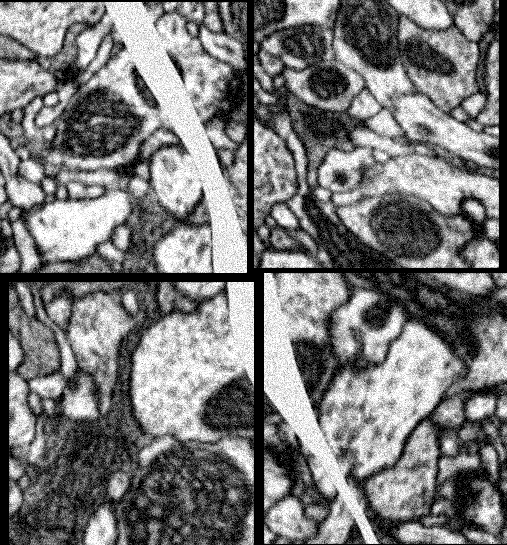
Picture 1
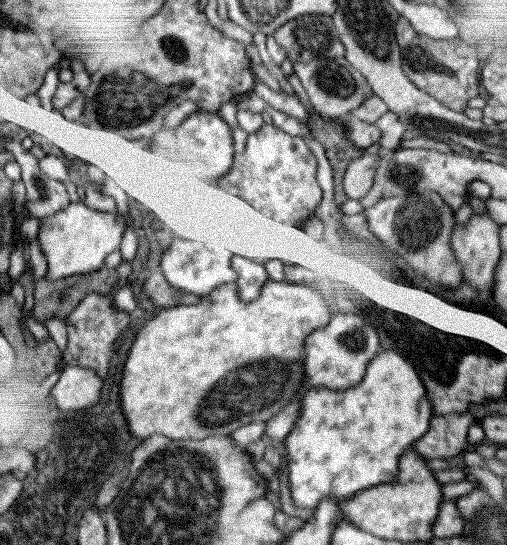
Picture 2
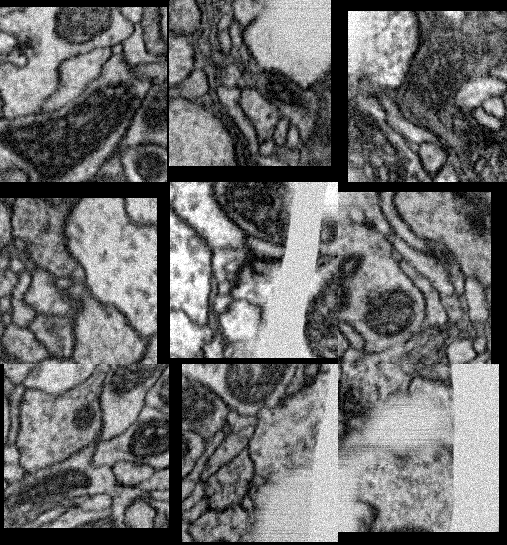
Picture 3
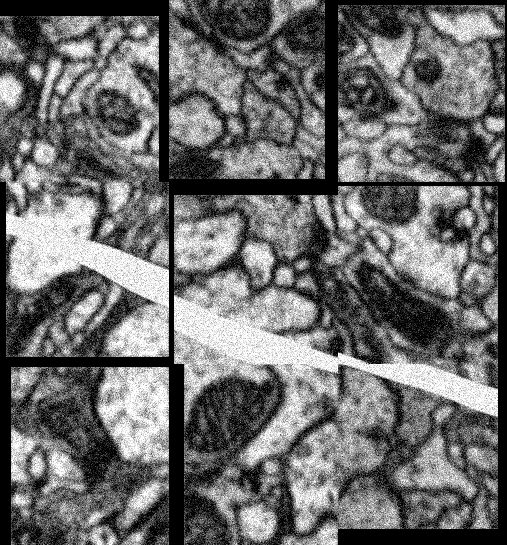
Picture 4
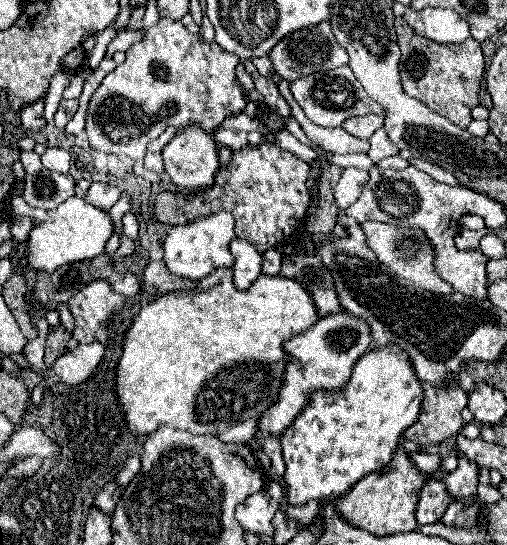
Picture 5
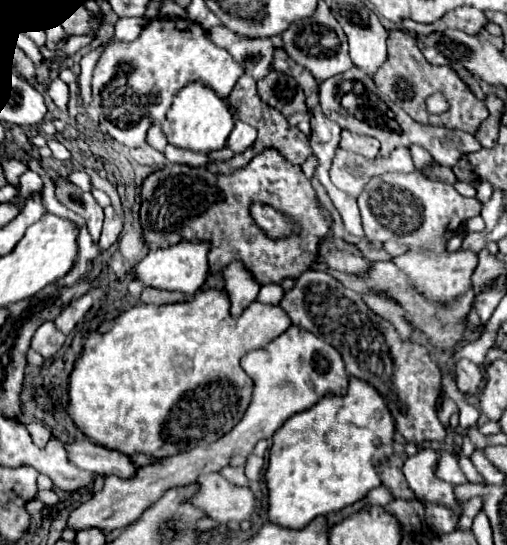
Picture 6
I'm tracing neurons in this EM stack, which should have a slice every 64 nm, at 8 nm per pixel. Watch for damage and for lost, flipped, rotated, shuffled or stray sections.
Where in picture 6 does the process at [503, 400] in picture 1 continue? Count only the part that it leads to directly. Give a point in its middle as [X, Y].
[469, 377]

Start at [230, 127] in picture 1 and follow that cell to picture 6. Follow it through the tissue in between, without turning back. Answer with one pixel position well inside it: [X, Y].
[242, 139]

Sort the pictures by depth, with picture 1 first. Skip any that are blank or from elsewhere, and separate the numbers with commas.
1, 2, 5, 3, 4, 6

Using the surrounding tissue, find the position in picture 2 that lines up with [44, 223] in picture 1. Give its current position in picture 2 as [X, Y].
[65, 230]

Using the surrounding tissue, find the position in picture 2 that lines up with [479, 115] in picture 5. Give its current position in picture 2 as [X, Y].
[477, 105]

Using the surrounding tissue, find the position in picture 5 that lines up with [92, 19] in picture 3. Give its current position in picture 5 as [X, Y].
[387, 198]

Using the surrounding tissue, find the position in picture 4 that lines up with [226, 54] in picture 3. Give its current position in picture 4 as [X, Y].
[137, 219]

